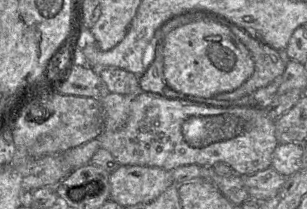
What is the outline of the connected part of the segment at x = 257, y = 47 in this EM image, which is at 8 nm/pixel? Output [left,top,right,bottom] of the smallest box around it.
[213,37,286,100]

